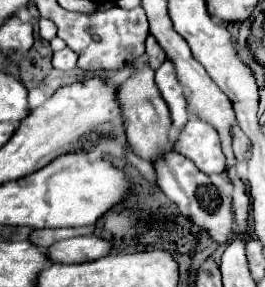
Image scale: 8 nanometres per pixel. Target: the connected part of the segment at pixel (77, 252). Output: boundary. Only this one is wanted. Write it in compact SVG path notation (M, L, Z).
M95 235L73 237L73 239L63 239L63 241L53 243L47 249L47 257L53 263L59 263L59 261L85 263L85 261L95 261L107 255L109 249L111 249L111 243L101 237L95 237Z

